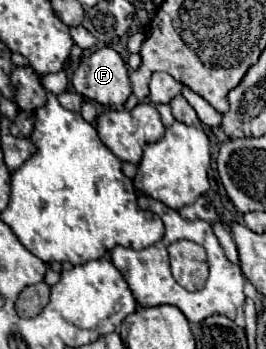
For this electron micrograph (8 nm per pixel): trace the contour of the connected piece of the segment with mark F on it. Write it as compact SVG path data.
M107 46L81 60L71 82L77 94L103 106L121 108L131 94L125 62L113 48Z

